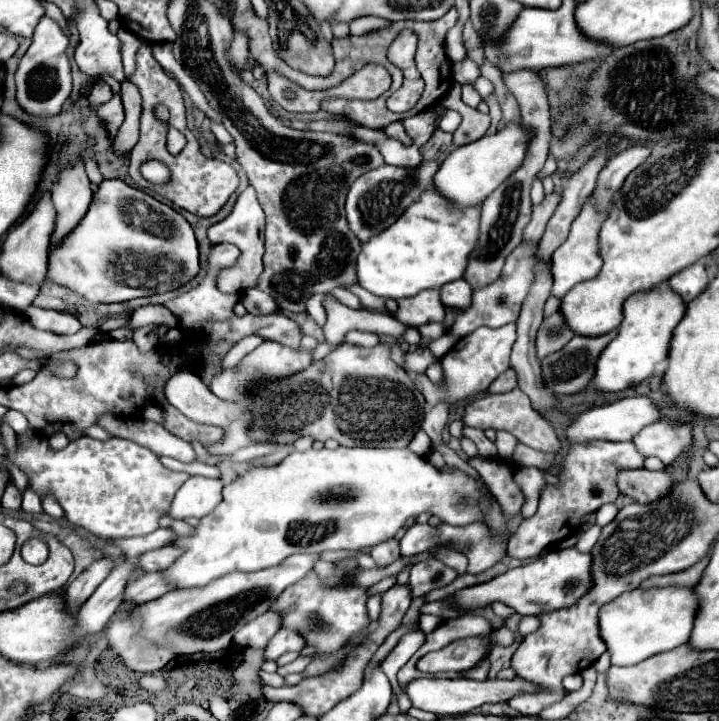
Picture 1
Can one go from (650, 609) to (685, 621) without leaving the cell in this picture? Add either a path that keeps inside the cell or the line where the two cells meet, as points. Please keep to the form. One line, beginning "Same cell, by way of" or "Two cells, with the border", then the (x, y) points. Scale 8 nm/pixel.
Same cell, by way of (667, 611)

